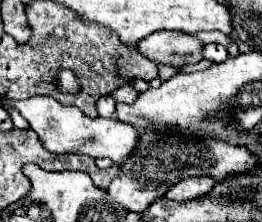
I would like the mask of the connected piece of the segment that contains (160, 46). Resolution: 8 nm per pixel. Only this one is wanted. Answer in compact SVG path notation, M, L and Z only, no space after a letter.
M159 31L137 45L137 49L153 63L165 63L173 67L201 61L203 47L205 45L195 35L183 31Z

